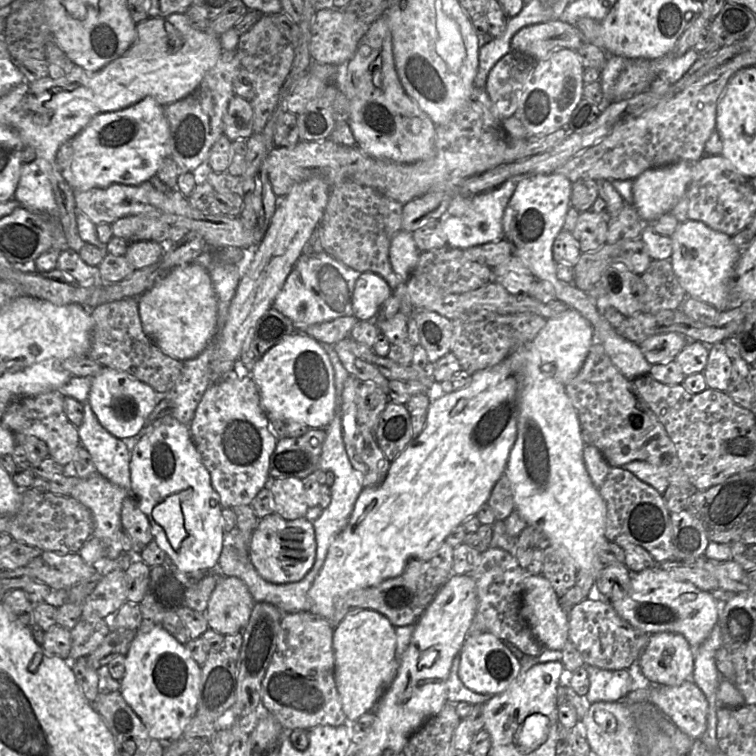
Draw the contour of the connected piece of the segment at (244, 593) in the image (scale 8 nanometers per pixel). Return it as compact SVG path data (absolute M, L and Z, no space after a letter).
M221 576L204 612L208 627L224 636L240 633L248 623L254 604L242 580Z

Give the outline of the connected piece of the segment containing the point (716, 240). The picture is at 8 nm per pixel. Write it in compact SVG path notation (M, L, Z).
M701 221L680 223L671 235L673 271L686 294L706 302L719 312L738 307L744 301L735 287L735 267L740 258L739 251L729 235L713 230Z

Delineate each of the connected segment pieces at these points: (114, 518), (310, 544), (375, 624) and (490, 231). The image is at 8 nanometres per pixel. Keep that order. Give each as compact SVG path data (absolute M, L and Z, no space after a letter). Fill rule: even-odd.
M100 474L80 479L69 495L91 511L94 521L92 536L104 543L105 558L110 560L117 559L123 553L120 542L120 530L123 530L121 508L123 500L129 495L129 491Z
M273 513L259 519L249 545L249 558L257 573L266 581L285 584L300 581L312 568L316 541L312 522L306 517L286 520Z
M374 610L350 611L334 628L334 679L348 721L354 722L363 714L372 712L392 683L395 647L395 627Z
M506 181L499 187L481 194L469 197L470 207L462 216L446 216L443 218L443 231L447 246L451 248L468 249L490 242L498 242L504 238L503 215L516 189L517 183Z

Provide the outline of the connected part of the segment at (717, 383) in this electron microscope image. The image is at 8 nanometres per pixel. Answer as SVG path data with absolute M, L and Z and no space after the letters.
M723 342L709 347L707 365L703 371L709 388L727 392L731 383L732 362Z

